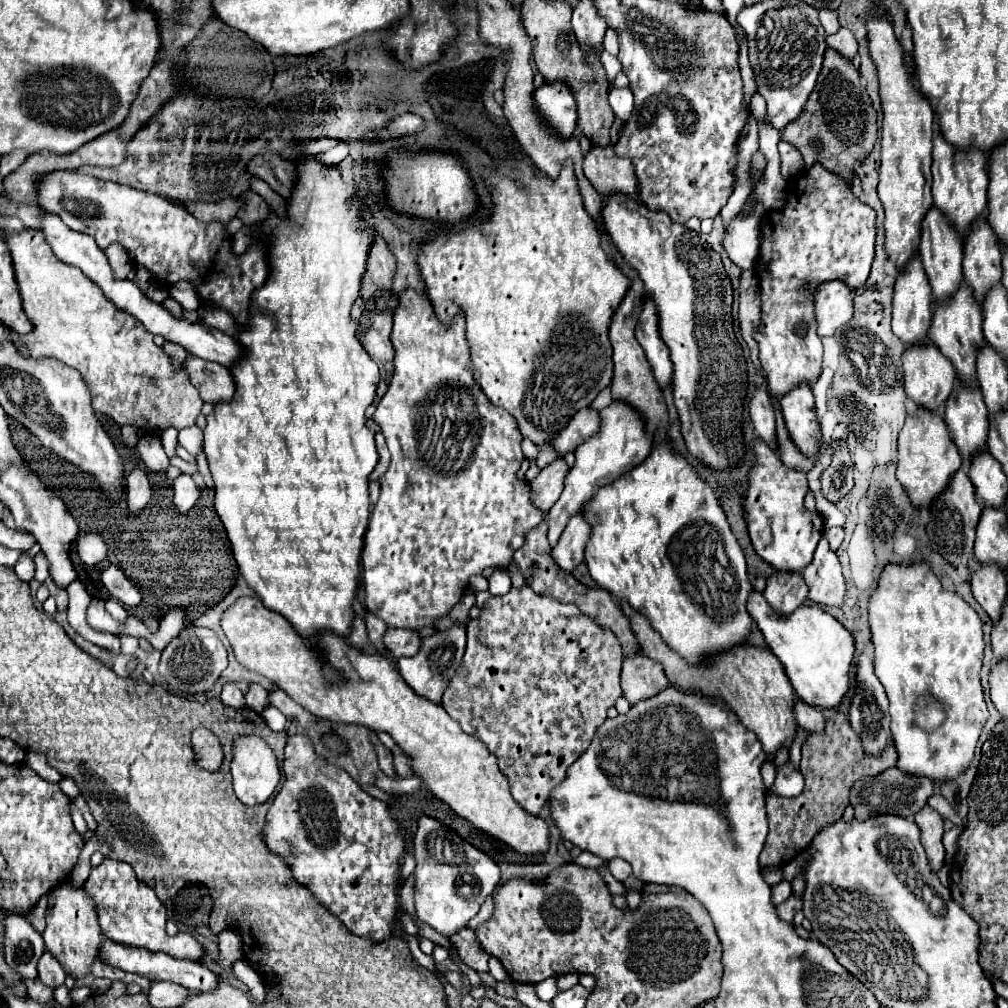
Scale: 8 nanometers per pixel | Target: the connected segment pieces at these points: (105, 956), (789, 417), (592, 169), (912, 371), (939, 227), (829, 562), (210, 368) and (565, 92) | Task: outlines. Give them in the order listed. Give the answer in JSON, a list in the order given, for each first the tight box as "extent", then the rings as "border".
[{"extent":[98,938,218,992],"border":[[[104,938],[102,944],[100,944],[98,960],[108,964],[108,966],[120,968],[124,972],[132,972],[132,974],[144,976],[148,980],[170,980],[174,984],[184,986],[190,992],[210,992],[218,984],[218,974],[214,974],[212,970],[208,970],[206,966],[202,966],[198,962],[178,960],[178,958],[172,958],[172,956],[168,956],[164,952],[150,952],[150,950],[138,950],[134,946],[122,946],[118,942],[110,942],[108,938]]]},{"extent":[780,384,822,460],"border":[[[808,384],[796,386],[784,398],[780,398],[780,406],[782,406],[786,428],[794,444],[800,448],[802,454],[816,460],[818,450],[822,446],[822,434],[816,420],[814,396],[810,386]]]},{"extent":[584,144,638,198],"border":[[[612,144],[606,148],[590,148],[590,152],[584,156],[584,174],[602,196],[612,192],[622,192],[632,198],[638,196],[634,166],[628,158],[616,156]]]},{"extent":[902,344,956,410],"border":[[[934,344],[908,346],[902,356],[902,366],[904,366],[906,396],[928,410],[940,410],[954,388],[954,380],[956,380],[954,366],[950,366],[950,362],[946,362],[946,358],[942,358],[942,354],[938,354],[938,348]]]},{"extent":[918,206,964,302],"border":[[[930,206],[930,214],[926,214],[926,222],[922,222],[922,242],[918,246],[918,252],[922,256],[924,270],[930,278],[934,302],[950,298],[962,282],[962,256],[964,256],[962,238],[954,234],[954,228],[950,226],[950,222],[946,222],[946,218],[942,218],[942,214],[934,210],[934,206]]]},{"extent":[802,536,846,606],"border":[[[822,536],[814,552],[814,560],[802,572],[810,592],[808,600],[824,606],[842,606],[846,598],[844,576],[840,572],[838,556],[830,550],[828,538]]]},{"extent":[182,354,234,404],"border":[[[192,354],[182,362],[182,366],[188,372],[190,382],[194,382],[194,386],[202,394],[204,402],[216,404],[220,400],[232,400],[234,380],[232,380],[232,374],[228,368],[224,368],[216,362],[202,360]]]},{"extent":[534,82,576,138],"border":[[[566,82],[544,84],[534,92],[536,108],[540,116],[554,126],[562,138],[570,138],[576,130],[576,100]]]}]

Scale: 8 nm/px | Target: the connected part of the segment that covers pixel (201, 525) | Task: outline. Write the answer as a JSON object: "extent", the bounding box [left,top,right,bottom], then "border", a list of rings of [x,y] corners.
{"extent":[8,418,238,626],"border":[[[8,418],[14,448],[20,450],[24,462],[46,482],[54,492],[62,494],[70,514],[78,522],[80,534],[96,532],[108,546],[108,564],[114,564],[126,574],[142,594],[142,602],[134,608],[134,616],[140,620],[156,618],[162,620],[170,610],[182,608],[186,612],[186,626],[194,624],[194,616],[206,612],[218,604],[236,584],[238,566],[232,556],[230,542],[224,526],[214,510],[214,492],[202,490],[200,500],[188,512],[178,512],[172,502],[172,482],[164,472],[146,470],[152,498],[140,512],[130,512],[126,500],[108,502],[104,494],[94,490],[90,474],[78,466],[66,462],[52,450],[46,450],[38,438],[28,432],[22,424]]]}

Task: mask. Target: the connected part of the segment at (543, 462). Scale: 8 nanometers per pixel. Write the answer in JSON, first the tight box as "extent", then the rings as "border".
{"extent":[535,443,557,469],"border":[[[547,443],[539,449],[535,463],[540,469],[542,469],[553,462],[557,457],[557,452],[552,448],[552,445]]]}

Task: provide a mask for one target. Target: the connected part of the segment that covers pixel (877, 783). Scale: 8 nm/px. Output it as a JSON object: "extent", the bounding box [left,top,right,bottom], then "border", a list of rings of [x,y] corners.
{"extent":[850,766,934,820],"border":[[[892,766],[878,776],[866,776],[858,780],[850,792],[850,804],[854,806],[856,820],[874,818],[880,814],[896,814],[908,818],[926,806],[932,792],[934,792],[934,782],[930,782],[930,778],[914,778],[910,774],[902,774],[902,770],[896,770],[896,766]]]}

